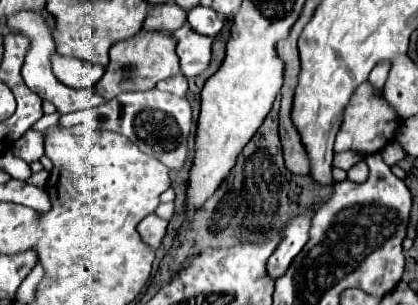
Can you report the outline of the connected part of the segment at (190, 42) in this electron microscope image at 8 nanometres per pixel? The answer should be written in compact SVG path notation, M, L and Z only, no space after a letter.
M188 24L174 30L172 36L176 38L176 54L180 58L180 72L186 78L194 78L202 74L210 62L212 38L194 32Z

